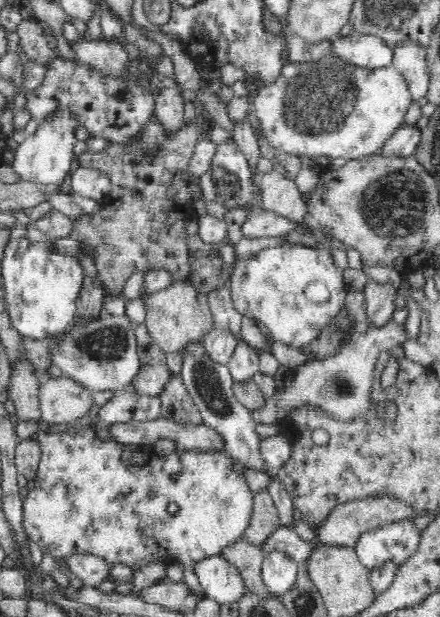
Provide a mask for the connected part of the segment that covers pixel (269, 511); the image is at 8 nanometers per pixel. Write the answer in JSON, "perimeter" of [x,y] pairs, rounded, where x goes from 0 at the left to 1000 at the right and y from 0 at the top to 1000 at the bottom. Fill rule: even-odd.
{"perimeter":[[[607,793],[575,799],[577,828],[557,869],[568,880],[591,885],[623,857],[634,854],[634,836],[620,804]]]}

